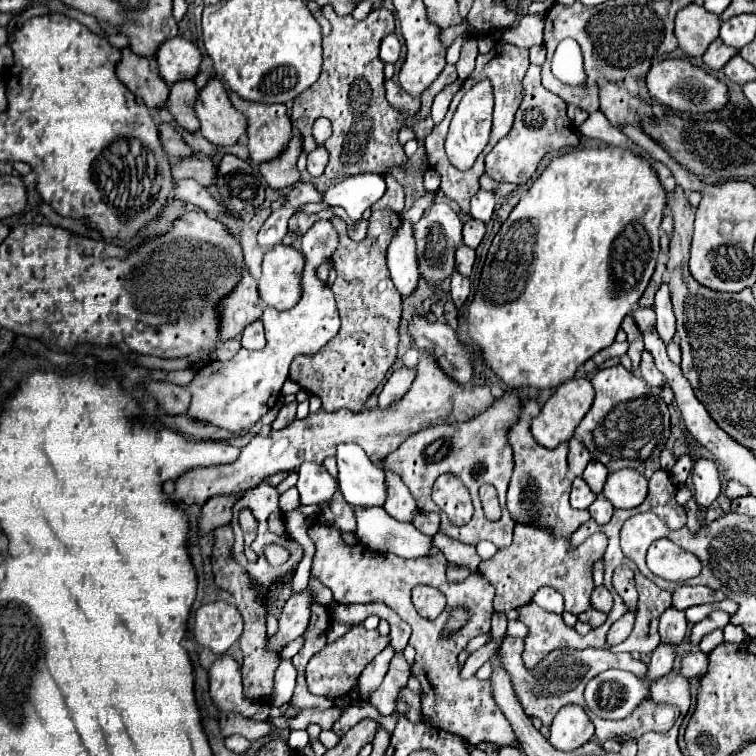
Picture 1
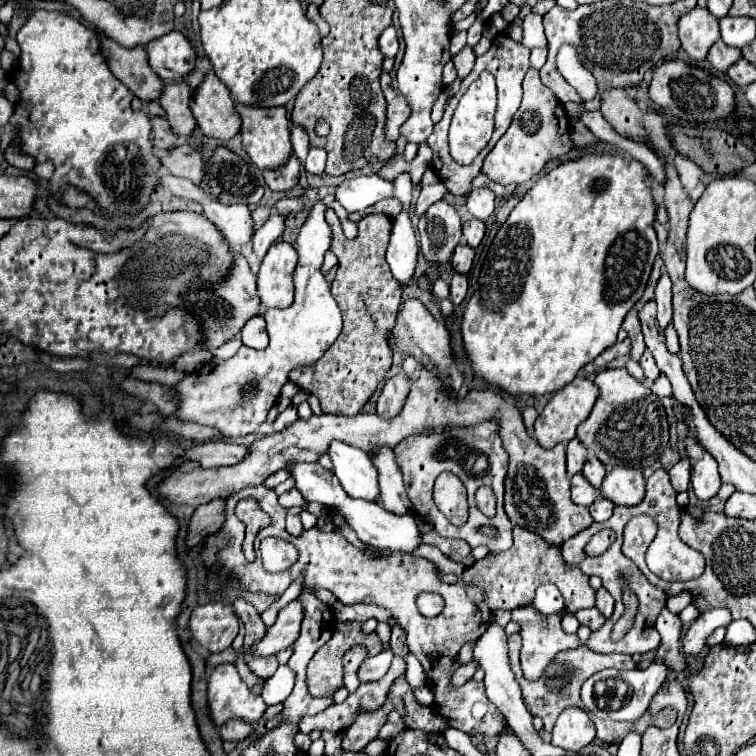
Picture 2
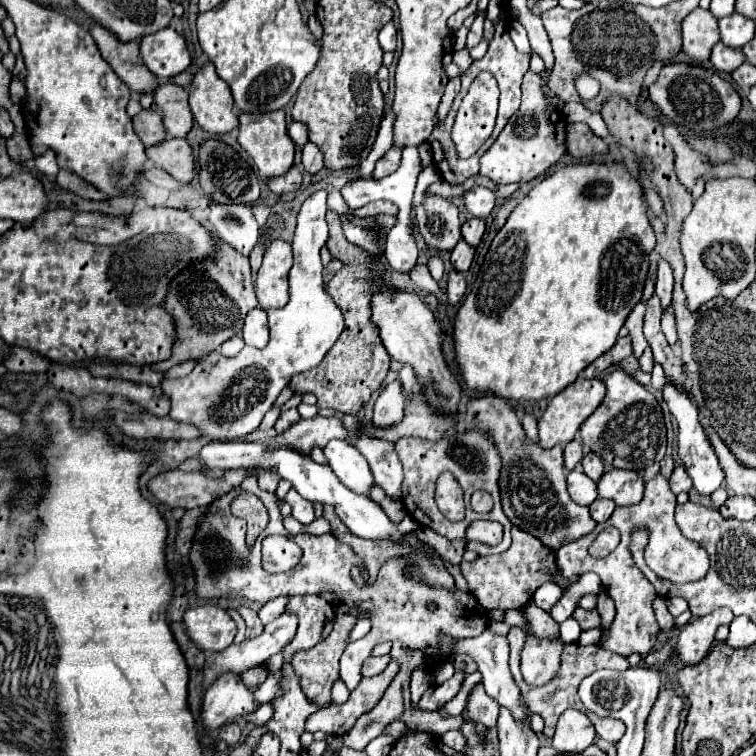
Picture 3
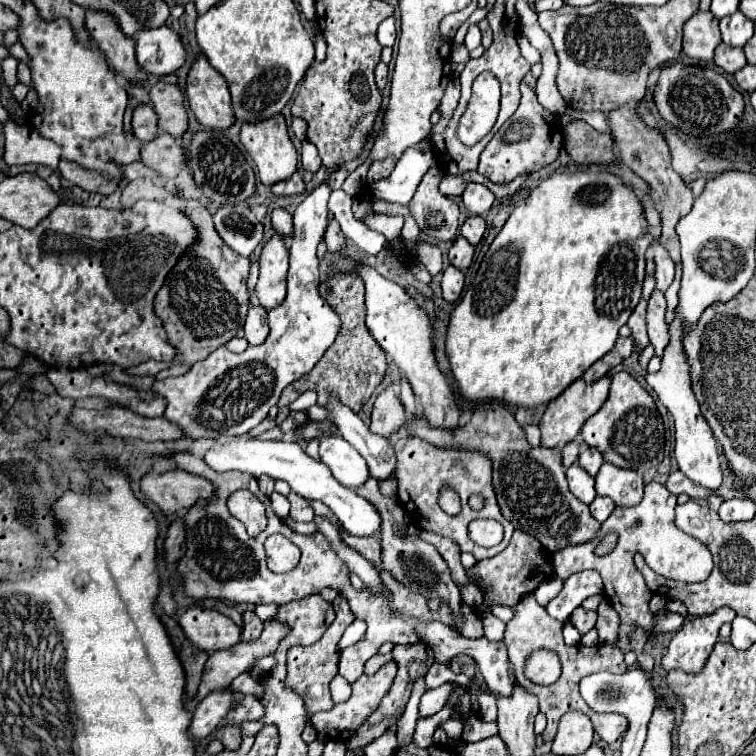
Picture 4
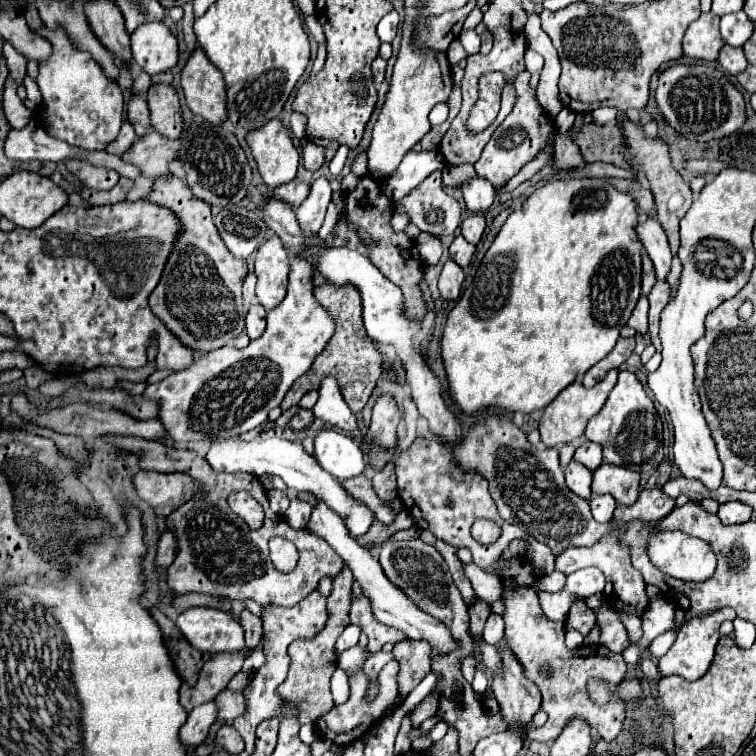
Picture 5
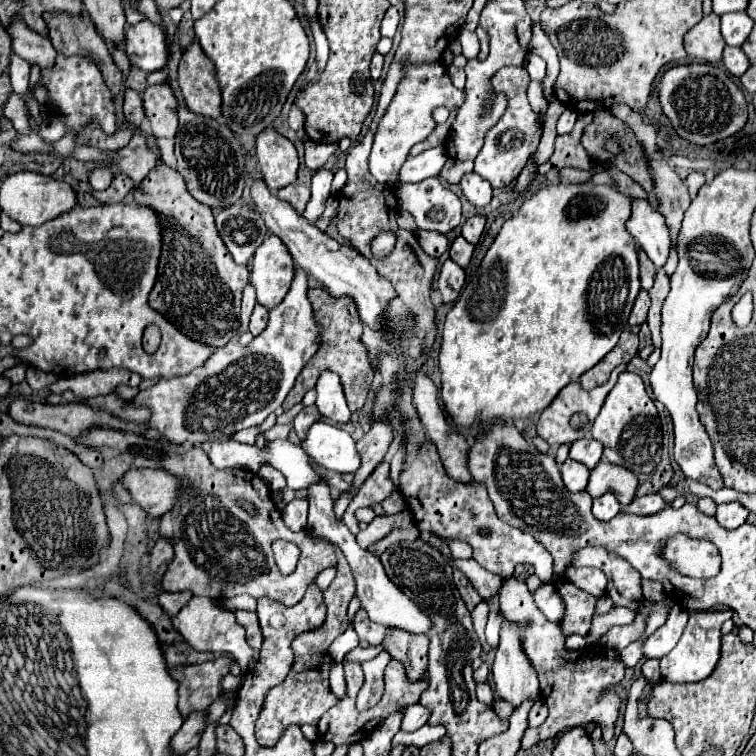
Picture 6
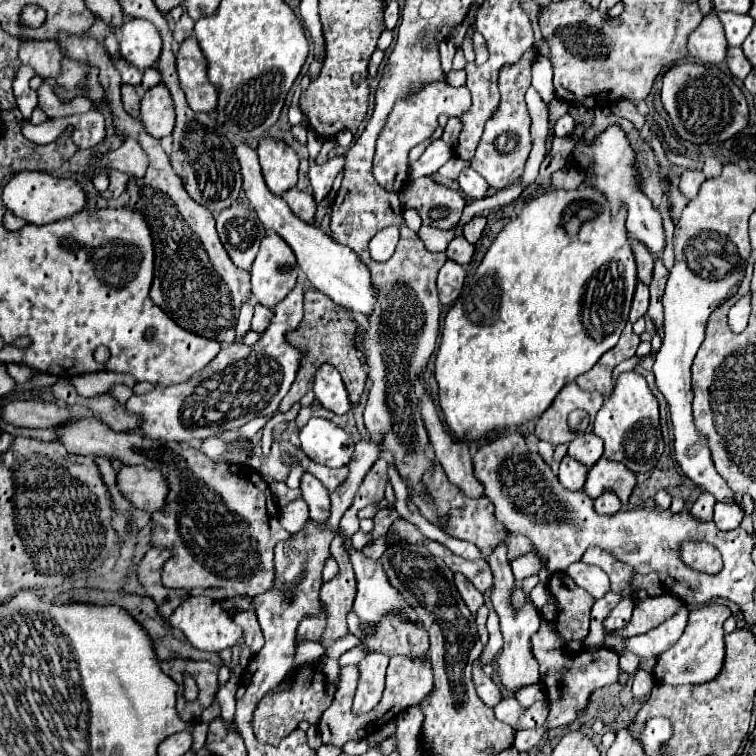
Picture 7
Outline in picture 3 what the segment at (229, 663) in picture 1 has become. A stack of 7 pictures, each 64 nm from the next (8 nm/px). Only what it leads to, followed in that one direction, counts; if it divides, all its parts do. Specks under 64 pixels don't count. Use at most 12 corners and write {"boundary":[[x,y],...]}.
{"boundary":[[226,674],[204,692],[202,730],[256,710],[236,674]]}

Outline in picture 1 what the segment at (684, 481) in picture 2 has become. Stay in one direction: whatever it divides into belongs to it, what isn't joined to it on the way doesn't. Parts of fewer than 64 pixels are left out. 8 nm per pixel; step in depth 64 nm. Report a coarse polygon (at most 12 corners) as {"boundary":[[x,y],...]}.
{"boundary":[[680,456],[670,470],[670,478],[676,488],[686,484],[692,458]]}

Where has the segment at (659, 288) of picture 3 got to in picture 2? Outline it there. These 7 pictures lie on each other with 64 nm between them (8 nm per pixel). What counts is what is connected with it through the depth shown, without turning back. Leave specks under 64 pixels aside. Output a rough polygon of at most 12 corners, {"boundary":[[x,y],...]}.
{"boundary":[[666,270],[656,286],[658,324],[672,320],[672,280]]}

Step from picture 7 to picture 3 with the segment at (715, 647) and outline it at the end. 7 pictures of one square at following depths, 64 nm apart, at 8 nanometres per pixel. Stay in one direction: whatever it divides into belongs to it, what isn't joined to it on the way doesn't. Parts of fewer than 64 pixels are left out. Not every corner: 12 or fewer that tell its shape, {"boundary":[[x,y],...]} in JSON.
{"boundary":[[718,608],[682,626],[674,656],[696,666],[708,654],[716,630],[732,610]]}

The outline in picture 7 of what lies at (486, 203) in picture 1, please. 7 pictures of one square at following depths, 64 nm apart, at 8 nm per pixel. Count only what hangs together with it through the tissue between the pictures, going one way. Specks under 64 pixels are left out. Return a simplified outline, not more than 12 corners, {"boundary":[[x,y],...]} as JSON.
{"boundary":[[470,166],[458,176],[462,192],[484,198],[488,184]]}

